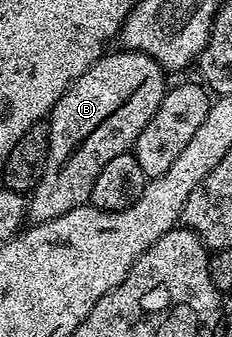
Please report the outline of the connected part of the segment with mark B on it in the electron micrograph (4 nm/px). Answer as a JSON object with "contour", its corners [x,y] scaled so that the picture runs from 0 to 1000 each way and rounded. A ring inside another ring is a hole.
{"contour":[[[556,148],[504,151],[444,160],[233,306],[233,320],[207,347],[216,371],[207,481],[190,493],[190,516],[172,540],[121,582],[121,641],[134,656],[177,659],[259,647],[259,635],[293,635],[293,623],[384,608],[397,552],[414,552],[414,528],[431,519],[431,504],[448,504],[448,493],[466,493],[466,481],[483,481],[500,457],[565,448],[603,386],[638,374],[638,350],[672,338],[672,315],[690,315],[724,258],[720,217],[638,160]]]}

